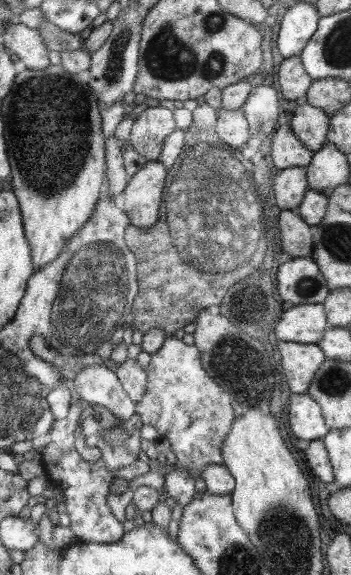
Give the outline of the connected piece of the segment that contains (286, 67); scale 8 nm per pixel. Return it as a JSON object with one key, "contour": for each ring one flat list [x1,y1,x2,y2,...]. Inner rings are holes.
{"contour":[[299,56,284,59,279,65,279,87,281,87,281,95,289,101,295,101,299,97,303,97,311,89,313,79,305,71,303,61]]}

